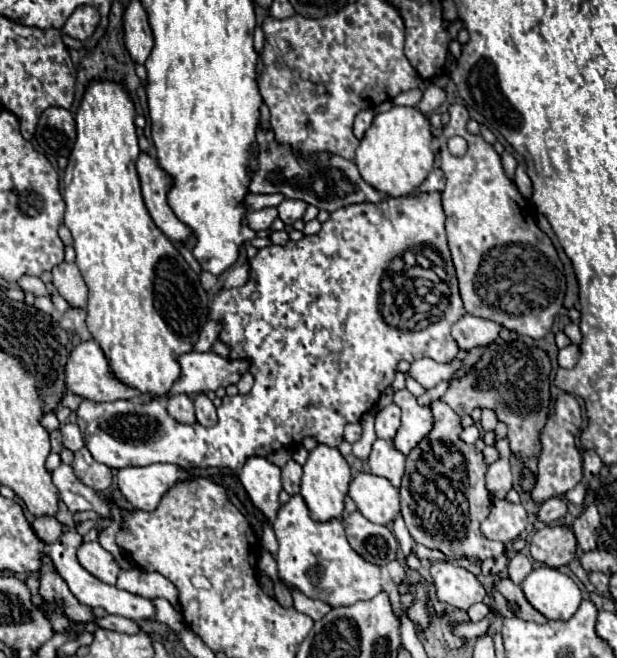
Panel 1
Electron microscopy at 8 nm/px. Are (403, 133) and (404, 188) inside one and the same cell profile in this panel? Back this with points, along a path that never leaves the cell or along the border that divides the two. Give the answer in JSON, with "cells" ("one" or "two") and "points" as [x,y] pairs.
{"cells":"one","points":[[391,159]]}

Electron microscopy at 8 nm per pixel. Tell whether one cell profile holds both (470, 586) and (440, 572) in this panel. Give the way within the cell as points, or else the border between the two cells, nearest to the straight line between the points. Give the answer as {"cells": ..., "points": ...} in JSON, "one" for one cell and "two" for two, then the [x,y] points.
{"cells":"one","points":[[455,578]]}

